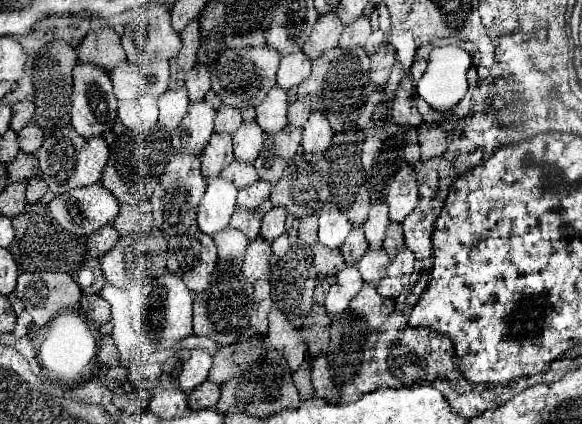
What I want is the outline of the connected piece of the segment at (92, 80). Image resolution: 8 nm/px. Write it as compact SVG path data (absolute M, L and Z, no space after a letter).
M77 62L73 68L73 94L71 94L71 126L85 138L103 134L117 118L117 98L111 90L111 78L103 68L87 62Z

